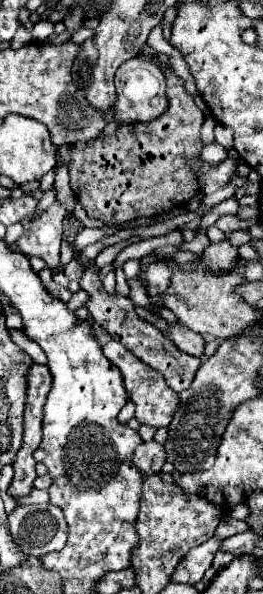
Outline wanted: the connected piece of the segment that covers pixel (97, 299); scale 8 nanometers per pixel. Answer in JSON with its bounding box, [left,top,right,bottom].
[80,263,200,391]

